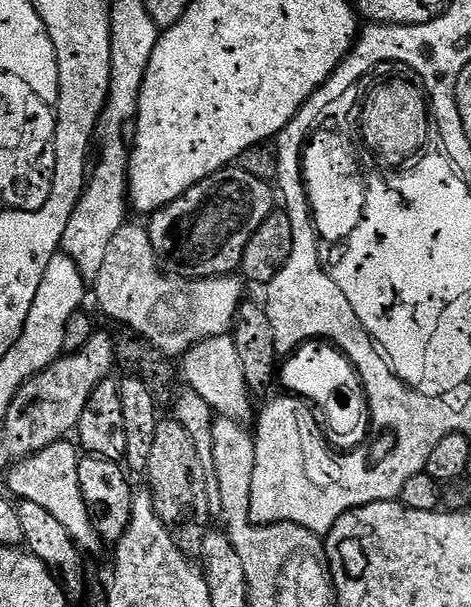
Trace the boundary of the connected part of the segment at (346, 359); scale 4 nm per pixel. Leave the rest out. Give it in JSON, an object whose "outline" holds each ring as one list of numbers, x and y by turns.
{"outline":[[305,335,299,343,289,347,289,353,278,370,278,384,278,394,298,396,304,404,314,408,318,432,326,446,350,446,362,438,364,426,356,424,371,407,368,383,355,359,342,352,334,340]]}

